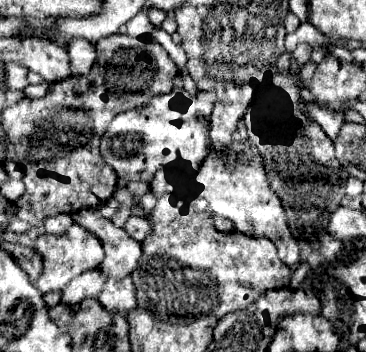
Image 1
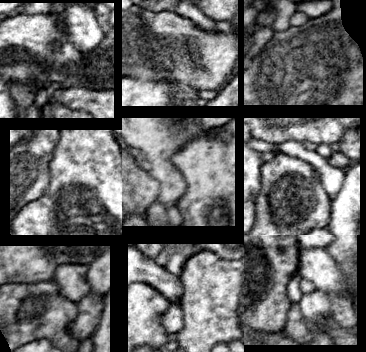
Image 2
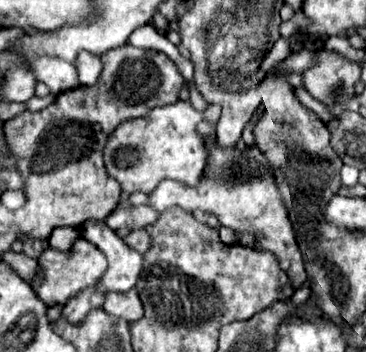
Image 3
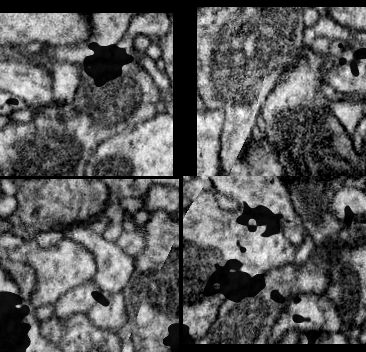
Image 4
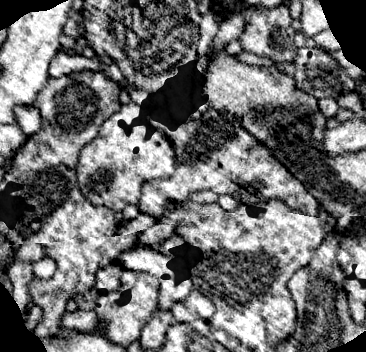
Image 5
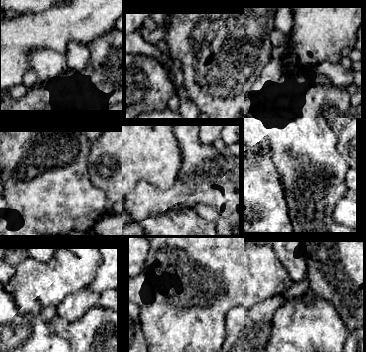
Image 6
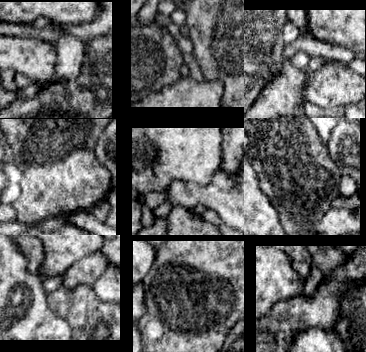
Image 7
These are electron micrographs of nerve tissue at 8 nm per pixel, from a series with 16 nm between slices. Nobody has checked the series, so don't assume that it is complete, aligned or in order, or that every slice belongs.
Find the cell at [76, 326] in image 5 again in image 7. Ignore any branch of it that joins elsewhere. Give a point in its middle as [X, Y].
[32, 247]

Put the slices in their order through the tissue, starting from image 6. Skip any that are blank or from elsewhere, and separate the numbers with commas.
6, 5, 3, 2, 1, 4, 7

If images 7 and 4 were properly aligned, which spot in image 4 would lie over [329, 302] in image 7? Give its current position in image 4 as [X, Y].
[321, 270]

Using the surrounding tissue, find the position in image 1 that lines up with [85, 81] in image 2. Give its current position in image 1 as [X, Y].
[301, 236]

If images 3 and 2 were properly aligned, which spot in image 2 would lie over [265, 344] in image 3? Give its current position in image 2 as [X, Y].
[20, 155]

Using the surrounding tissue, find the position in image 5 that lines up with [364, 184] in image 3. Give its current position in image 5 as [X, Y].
[344, 107]

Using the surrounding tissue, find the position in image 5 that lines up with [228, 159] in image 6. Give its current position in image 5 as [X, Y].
[210, 122]

